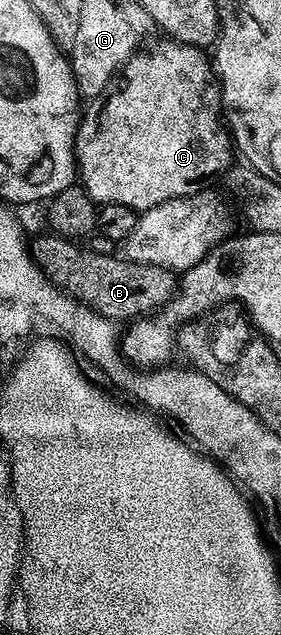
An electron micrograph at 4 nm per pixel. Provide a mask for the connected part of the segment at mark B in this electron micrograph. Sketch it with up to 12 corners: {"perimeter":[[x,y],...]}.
{"perimeter":[[48,234],[32,259],[54,286],[102,316],[163,308],[178,278],[161,266],[83,250]]}

